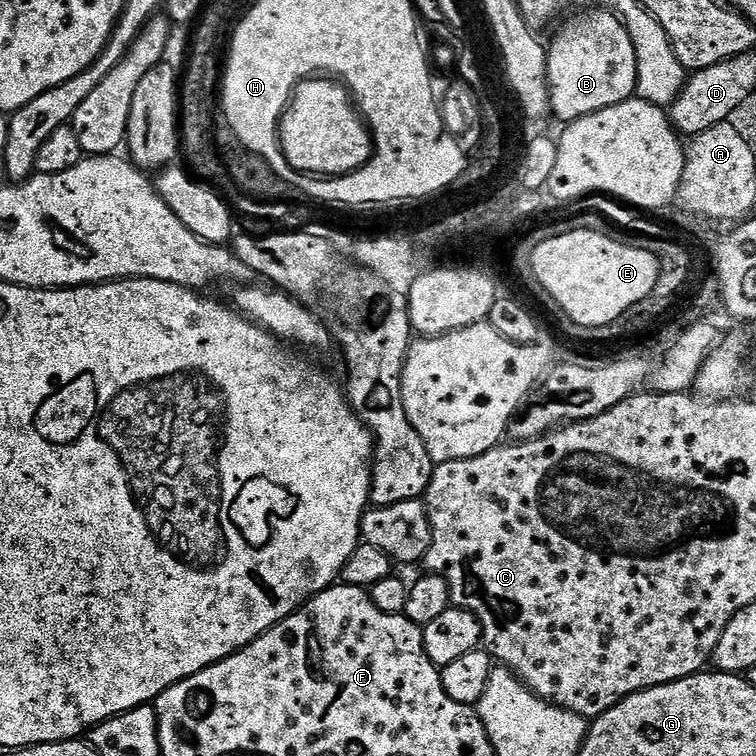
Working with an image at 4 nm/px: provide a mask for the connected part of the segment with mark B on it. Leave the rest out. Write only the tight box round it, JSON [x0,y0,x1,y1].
[547,10,636,122]

